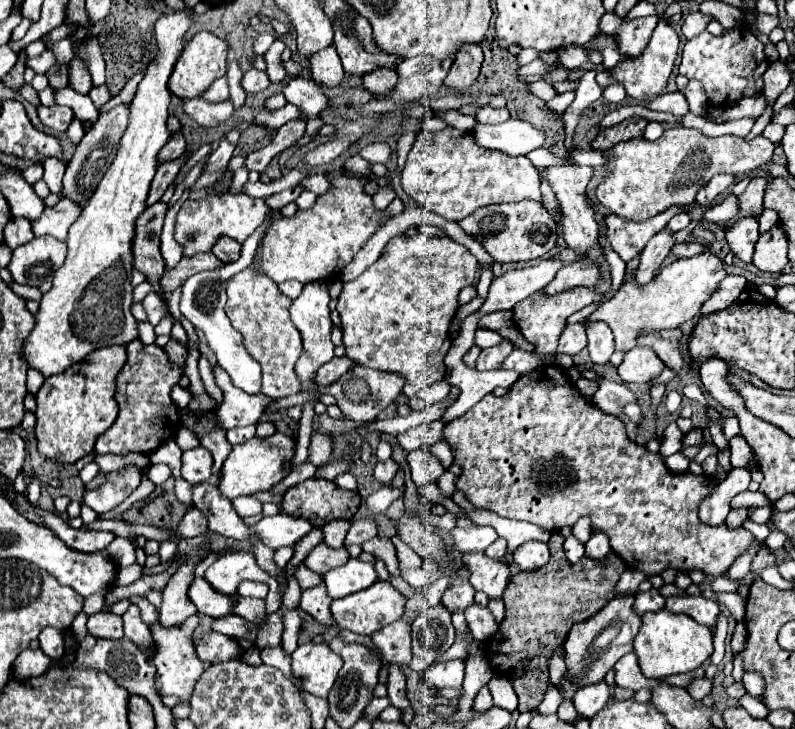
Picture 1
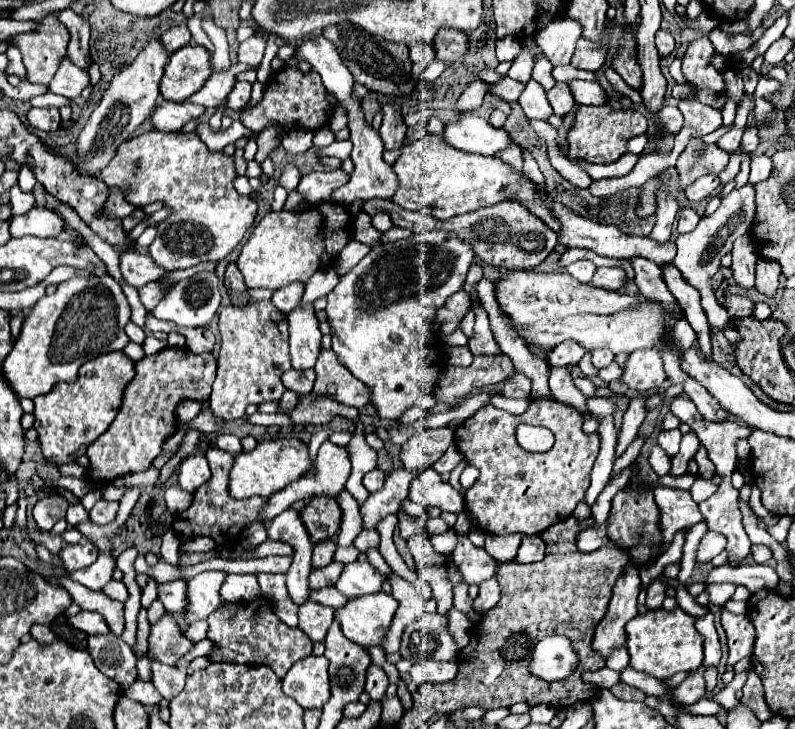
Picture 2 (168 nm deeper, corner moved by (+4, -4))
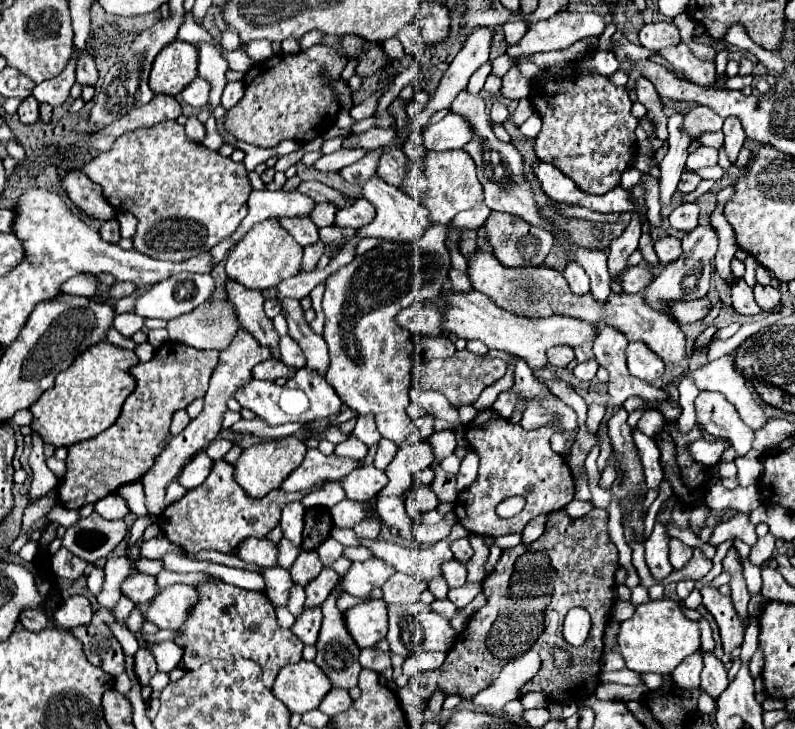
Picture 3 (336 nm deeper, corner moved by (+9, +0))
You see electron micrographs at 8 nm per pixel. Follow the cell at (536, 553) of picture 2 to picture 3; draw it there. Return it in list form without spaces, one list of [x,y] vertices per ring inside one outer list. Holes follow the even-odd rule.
[[[537,516],[535,520],[531,520],[525,530],[521,532],[521,542],[523,544],[533,544],[541,534],[543,534],[543,528],[545,528],[545,522],[547,522],[547,516]]]

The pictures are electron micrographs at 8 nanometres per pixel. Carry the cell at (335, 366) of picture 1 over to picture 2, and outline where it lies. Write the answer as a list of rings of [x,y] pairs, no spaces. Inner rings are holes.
[[[290,368],[290,370],[284,372],[284,376],[280,380],[282,380],[284,388],[294,390],[296,394],[304,396],[304,394],[310,394],[312,384],[316,380],[316,374],[312,370],[294,370],[294,368]]]

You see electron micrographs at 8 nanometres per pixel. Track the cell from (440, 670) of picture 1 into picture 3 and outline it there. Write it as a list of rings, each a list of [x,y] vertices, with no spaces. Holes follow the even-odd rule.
[[[415,652],[411,658],[403,664],[403,674],[407,678],[413,678],[427,670],[437,670],[445,662],[445,652]]]

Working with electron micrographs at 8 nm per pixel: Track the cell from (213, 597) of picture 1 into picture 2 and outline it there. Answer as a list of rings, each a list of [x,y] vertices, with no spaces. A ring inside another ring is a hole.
[[[172,580],[158,584],[158,600],[168,614],[180,614],[184,610],[184,580]]]

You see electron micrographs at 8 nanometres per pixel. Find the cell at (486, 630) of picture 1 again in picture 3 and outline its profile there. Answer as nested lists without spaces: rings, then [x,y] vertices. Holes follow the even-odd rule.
[[[451,560],[443,566],[443,578],[447,580],[449,588],[461,588],[467,582],[467,570],[463,564],[457,564],[457,560]]]

